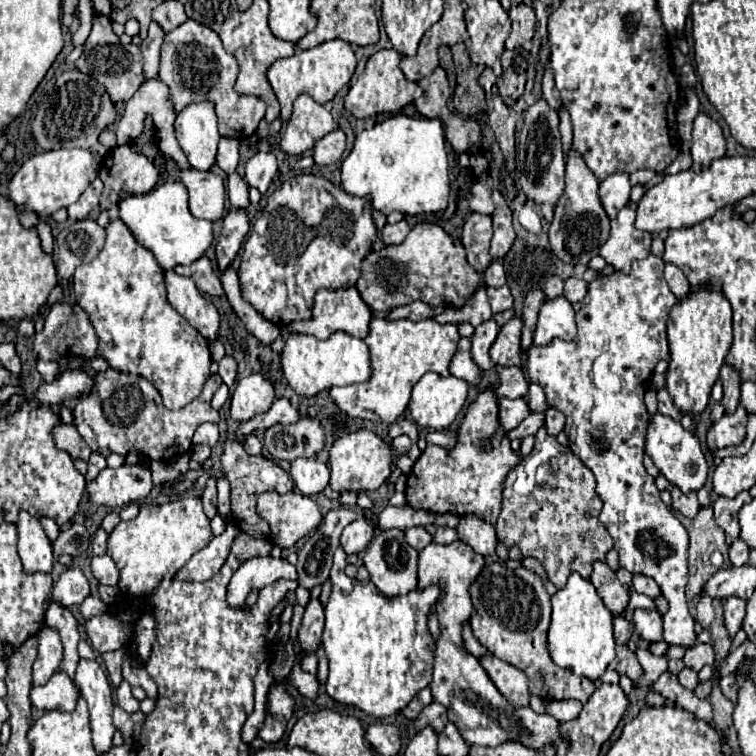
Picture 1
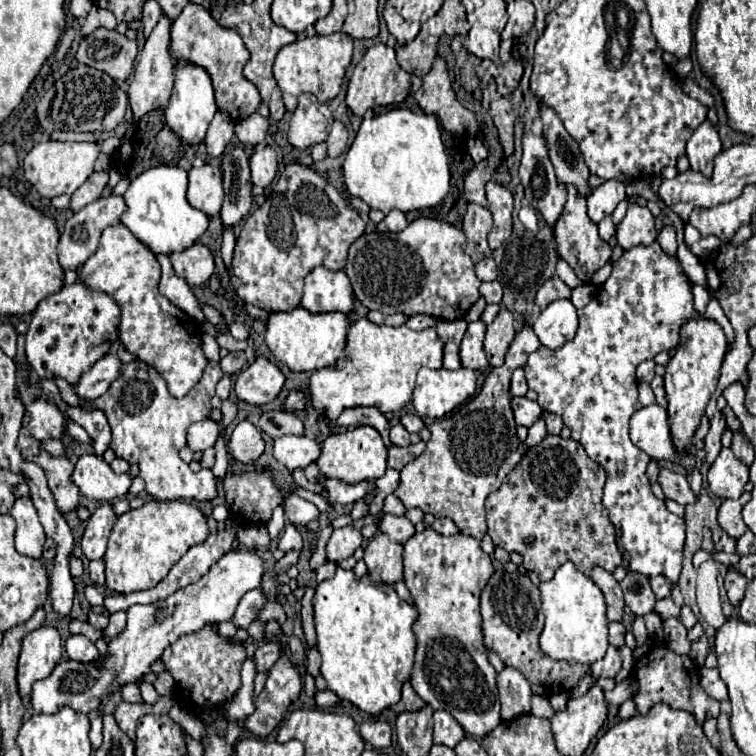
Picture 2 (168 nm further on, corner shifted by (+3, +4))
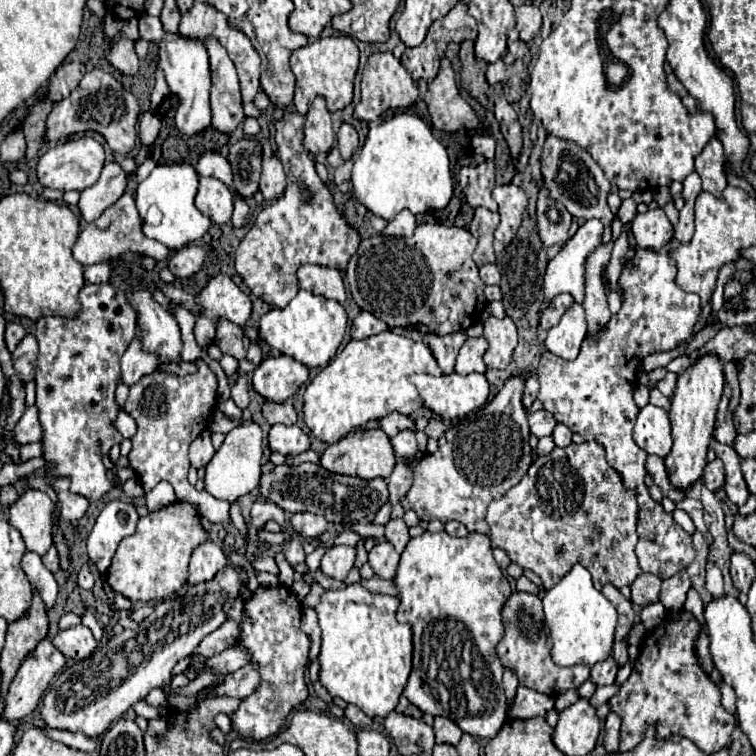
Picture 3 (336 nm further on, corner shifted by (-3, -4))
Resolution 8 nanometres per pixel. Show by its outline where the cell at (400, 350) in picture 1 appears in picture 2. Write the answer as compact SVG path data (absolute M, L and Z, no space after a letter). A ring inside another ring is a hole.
M360 319L350 325L348 331L348 343L346 343L346 355L348 363L344 369L334 371L334 369L320 369L310 375L310 395L312 395L312 405L316 411L326 411L330 419L336 419L344 409L348 407L376 407L384 415L388 413L398 413L402 411L408 401L412 399L412 389L416 383L416 373L420 367L430 367L430 369L442 369L442 353L444 353L444 343L436 335L434 327L422 329L422 331L412 331L406 325L400 327L388 327L388 325L376 325L370 319Z

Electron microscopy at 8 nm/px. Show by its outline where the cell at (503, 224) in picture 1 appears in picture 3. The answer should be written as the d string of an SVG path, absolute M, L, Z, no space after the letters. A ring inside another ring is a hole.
M514 183L496 185L494 191L492 191L492 197L500 207L500 211L498 211L500 213L500 223L496 227L494 237L502 245L508 245L514 239L514 235L516 235L516 231L520 227L522 213L526 209L528 197L526 197L524 189L514 185Z

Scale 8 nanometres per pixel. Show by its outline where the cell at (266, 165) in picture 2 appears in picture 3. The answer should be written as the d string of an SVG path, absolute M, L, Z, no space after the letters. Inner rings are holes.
M274 155L272 159L262 163L262 179L260 179L260 191L266 201L276 199L286 189L286 173L280 163L280 159Z

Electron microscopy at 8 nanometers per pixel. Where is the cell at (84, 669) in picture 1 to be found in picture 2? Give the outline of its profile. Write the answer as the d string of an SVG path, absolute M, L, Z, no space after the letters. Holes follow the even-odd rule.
M70 635L66 641L66 653L72 661L80 661L80 663L92 663L96 659L100 659L98 649L94 643L90 643L86 637L82 635Z

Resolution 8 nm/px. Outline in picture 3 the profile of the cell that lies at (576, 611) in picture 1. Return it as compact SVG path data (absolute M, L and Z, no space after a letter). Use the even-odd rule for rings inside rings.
M576 563L552 589L546 589L542 597L546 625L550 627L552 639L552 661L562 667L572 667L578 663L596 665L612 653L614 629L616 629L616 609L614 605L592 585L586 567Z

